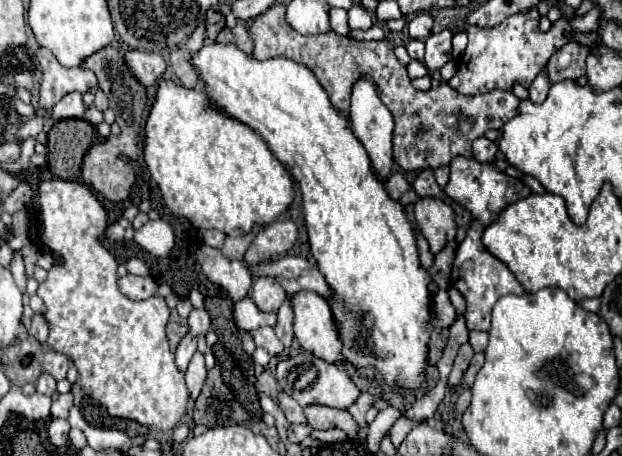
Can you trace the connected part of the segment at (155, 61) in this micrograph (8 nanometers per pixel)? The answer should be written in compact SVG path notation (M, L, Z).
M126 50L124 58L132 70L132 74L144 84L144 86L152 86L154 82L158 82L166 70L166 62L160 54L154 52L144 52L144 50Z

